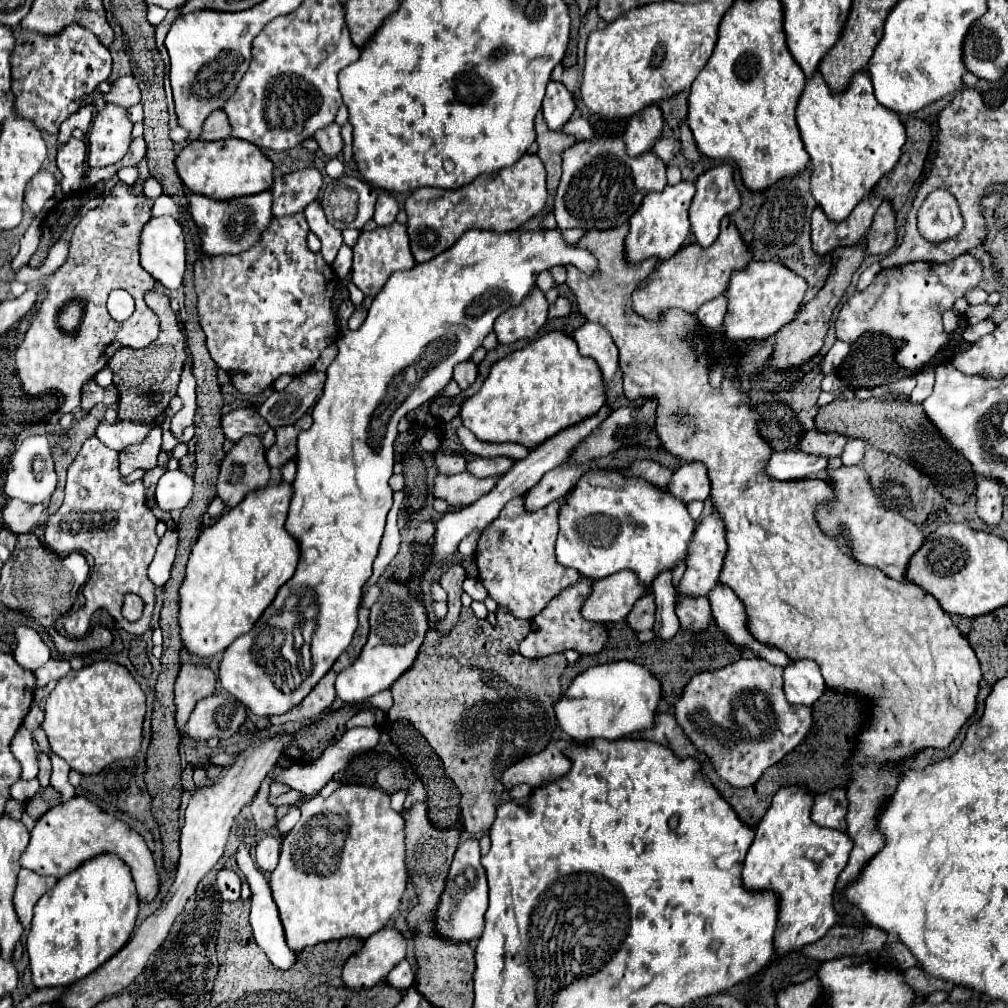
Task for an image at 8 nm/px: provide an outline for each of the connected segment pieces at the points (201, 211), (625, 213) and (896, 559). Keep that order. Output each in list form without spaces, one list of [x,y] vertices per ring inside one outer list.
[[[260,192],[258,196],[244,196],[238,200],[210,200],[208,196],[188,196],[188,210],[198,226],[200,248],[204,256],[230,256],[240,254],[256,244],[258,236],[266,230],[272,218],[272,196],[270,192]]]
[[[620,136],[582,140],[562,152],[562,178],[554,196],[552,214],[556,216],[560,230],[576,226],[608,230],[626,224],[642,204],[644,196],[664,186],[664,162],[652,150],[632,158],[626,154],[626,144]]]
[[[840,466],[838,470],[826,470],[830,478],[830,486],[834,490],[832,502],[822,502],[816,506],[816,520],[822,532],[830,538],[844,536],[850,544],[850,558],[858,560],[858,564],[880,568],[886,576],[892,576],[896,580],[906,582],[904,570],[910,560],[910,556],[922,546],[922,530],[906,520],[902,514],[886,510],[874,488],[870,486],[870,476],[864,468],[858,466]]]

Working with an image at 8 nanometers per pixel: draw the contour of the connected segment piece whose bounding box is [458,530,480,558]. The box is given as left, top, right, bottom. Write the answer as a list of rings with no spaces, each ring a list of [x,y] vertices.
[[[474,530],[474,532],[470,532],[470,534],[460,542],[458,550],[460,550],[460,554],[462,554],[464,558],[468,558],[468,556],[474,554],[474,550],[476,550],[476,542],[478,542],[478,536],[480,536],[480,532]]]

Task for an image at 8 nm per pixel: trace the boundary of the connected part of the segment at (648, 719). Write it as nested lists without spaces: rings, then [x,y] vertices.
[[[620,660],[620,662],[588,668],[586,672],[576,676],[568,688],[568,696],[562,696],[560,704],[556,704],[554,710],[558,716],[560,728],[576,742],[586,742],[586,740],[594,740],[594,738],[604,738],[604,740],[614,742],[614,740],[620,740],[628,734],[650,730],[654,726],[654,714],[656,714],[660,698],[662,698],[660,680],[648,668],[644,668],[636,662]]]

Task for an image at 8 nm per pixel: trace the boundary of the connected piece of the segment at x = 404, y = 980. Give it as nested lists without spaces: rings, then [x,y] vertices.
[[[406,960],[398,962],[392,968],[392,972],[388,974],[388,984],[398,988],[398,990],[408,990],[414,984],[414,974],[412,974],[412,968],[408,966]]]

